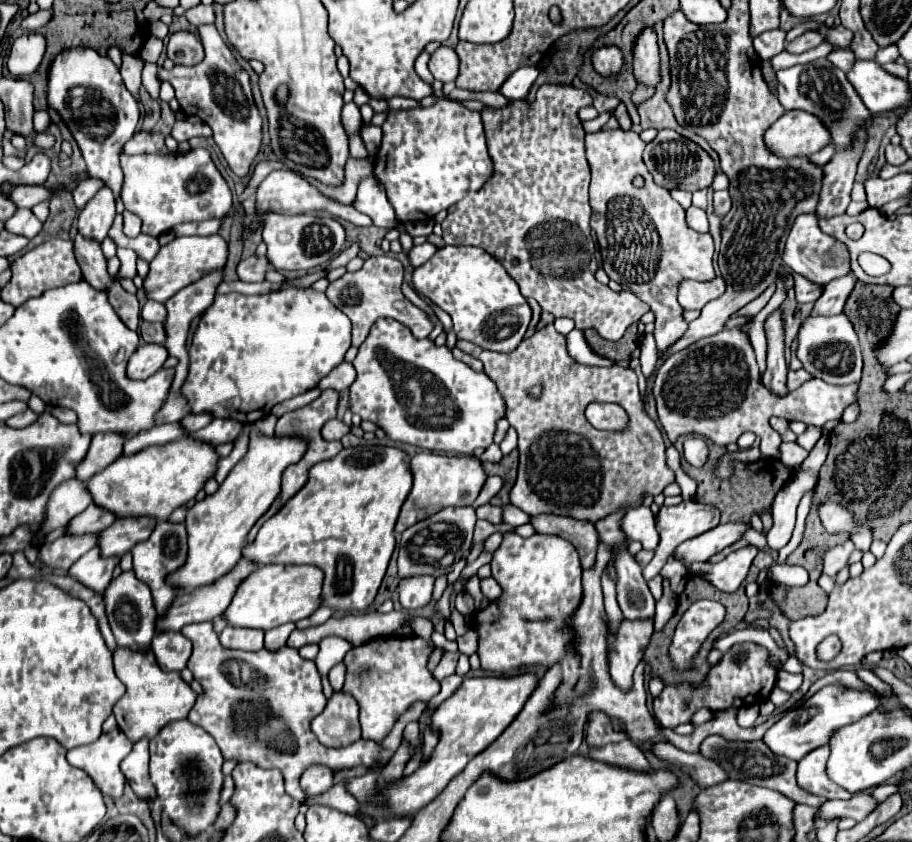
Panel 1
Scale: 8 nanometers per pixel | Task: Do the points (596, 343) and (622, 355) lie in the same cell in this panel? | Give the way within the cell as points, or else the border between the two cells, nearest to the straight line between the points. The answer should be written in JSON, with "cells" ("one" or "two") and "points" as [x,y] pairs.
{"cells":"one","points":[[609,349]]}

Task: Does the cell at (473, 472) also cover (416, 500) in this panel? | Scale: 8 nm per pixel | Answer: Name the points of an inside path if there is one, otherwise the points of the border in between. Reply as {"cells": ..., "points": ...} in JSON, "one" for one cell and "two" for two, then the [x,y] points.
{"cells":"one","points":[[454,481]]}

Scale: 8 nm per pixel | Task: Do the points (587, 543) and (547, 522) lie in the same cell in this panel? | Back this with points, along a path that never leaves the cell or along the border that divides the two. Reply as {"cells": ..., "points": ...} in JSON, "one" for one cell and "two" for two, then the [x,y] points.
{"cells":"one","points":[[567,527]]}

